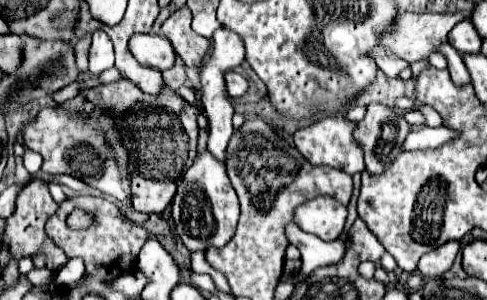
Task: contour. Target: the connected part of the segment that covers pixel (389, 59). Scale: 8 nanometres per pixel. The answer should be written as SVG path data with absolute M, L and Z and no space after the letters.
M376 46L376 48L372 50L372 56L374 56L374 60L376 60L378 68L380 68L386 76L390 76L390 78L398 78L398 74L408 66L408 62L406 62L406 60L396 58L394 54L386 52L386 50L384 50L384 48L380 48L380 46Z

